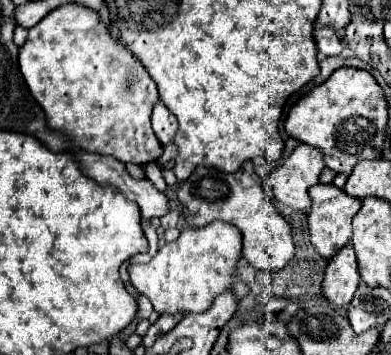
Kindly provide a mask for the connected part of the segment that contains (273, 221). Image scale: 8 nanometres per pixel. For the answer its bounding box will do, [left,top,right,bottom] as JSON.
[179,167,295,271]

